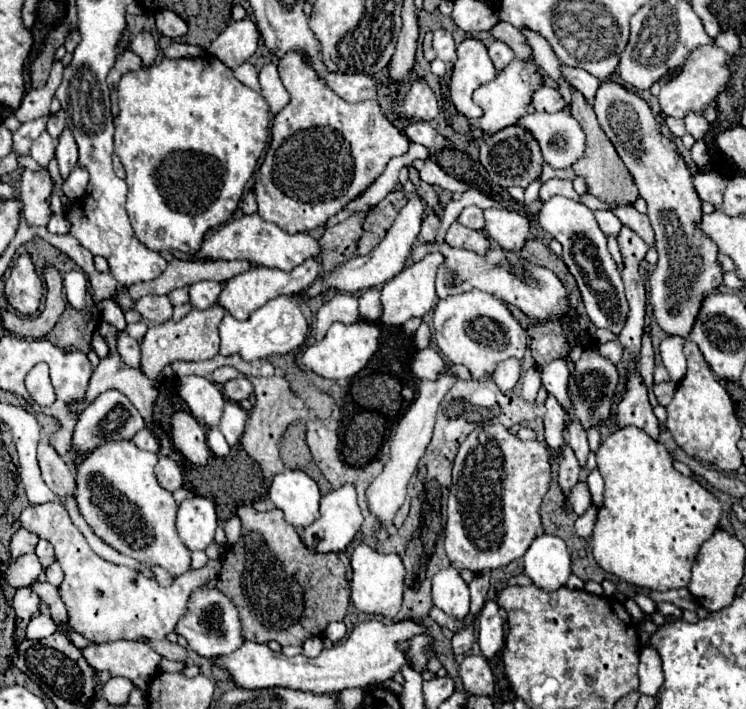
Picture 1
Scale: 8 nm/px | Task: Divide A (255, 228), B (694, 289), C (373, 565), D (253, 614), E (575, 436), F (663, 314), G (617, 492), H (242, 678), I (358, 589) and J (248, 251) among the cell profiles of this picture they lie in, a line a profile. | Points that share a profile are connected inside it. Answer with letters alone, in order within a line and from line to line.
A J
B F
C I
D
E
G
H

